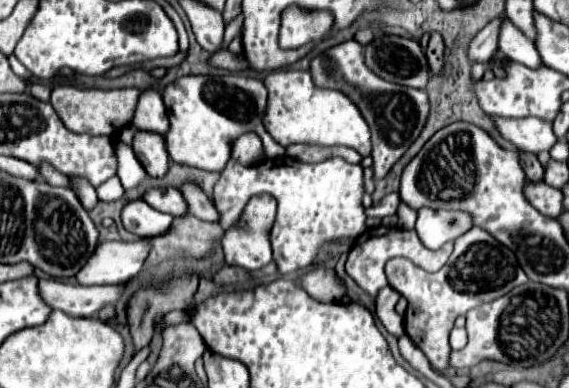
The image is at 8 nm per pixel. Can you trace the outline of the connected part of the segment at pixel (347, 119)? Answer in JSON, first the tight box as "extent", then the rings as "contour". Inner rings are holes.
{"extent":[264,71,372,157],"contour":[[[272,71],[266,75],[264,85],[268,89],[266,129],[280,145],[290,143],[314,143],[314,145],[348,145],[362,157],[372,153],[370,127],[362,117],[356,103],[342,91],[318,87],[310,71]]]}

